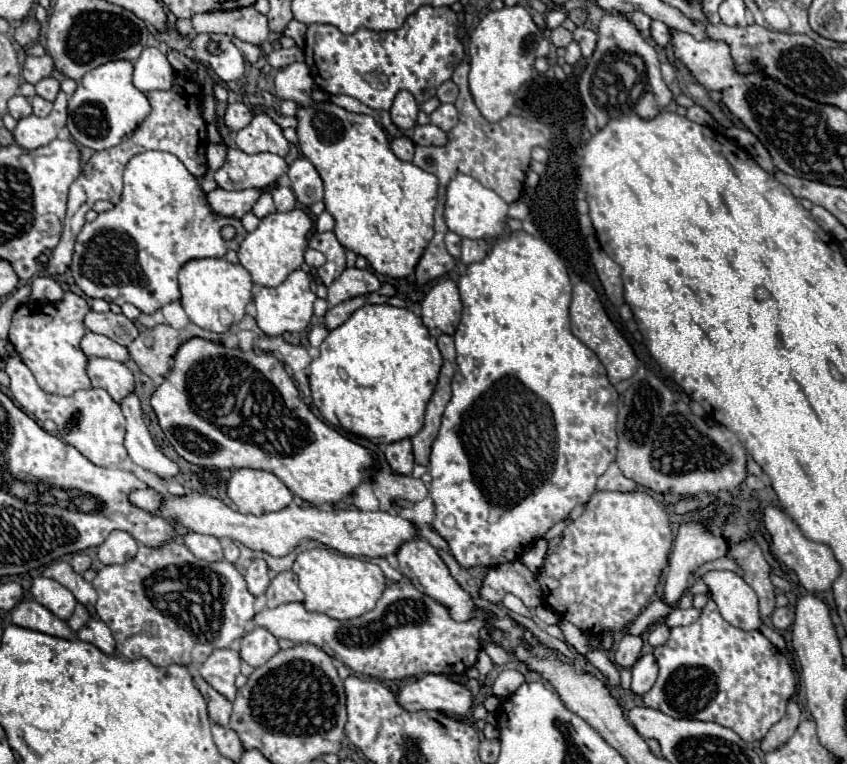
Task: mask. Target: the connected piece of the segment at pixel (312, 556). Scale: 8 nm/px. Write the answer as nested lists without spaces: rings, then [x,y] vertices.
[[[313,548],[305,550],[297,556],[291,570],[283,572],[295,572],[299,578],[299,588],[303,590],[303,604],[307,610],[323,612],[337,620],[349,620],[359,618],[365,612],[375,608],[375,602],[381,598],[387,580],[381,572],[381,568],[373,562],[345,556],[339,552],[333,552],[329,548]]]

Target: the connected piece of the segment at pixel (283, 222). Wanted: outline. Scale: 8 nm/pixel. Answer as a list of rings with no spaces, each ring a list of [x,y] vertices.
[[[291,210],[291,212],[273,212],[261,220],[255,232],[251,232],[237,252],[241,266],[251,274],[251,280],[259,286],[279,286],[287,274],[301,268],[303,254],[309,248],[307,238],[313,230],[313,218],[305,210]]]

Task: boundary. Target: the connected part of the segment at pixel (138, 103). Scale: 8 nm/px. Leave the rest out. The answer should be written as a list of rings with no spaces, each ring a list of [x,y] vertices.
[[[119,60],[97,66],[81,78],[77,90],[69,98],[67,128],[75,142],[93,150],[107,150],[117,146],[123,138],[131,136],[135,128],[147,118],[147,114],[151,112],[149,100],[133,86],[131,74],[133,62]]]

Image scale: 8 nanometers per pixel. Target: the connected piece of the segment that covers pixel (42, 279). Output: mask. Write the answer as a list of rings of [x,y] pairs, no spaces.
[[[35,276],[31,280],[31,286],[33,286],[33,294],[31,294],[33,302],[59,302],[63,298],[63,290],[59,282],[51,276]]]

